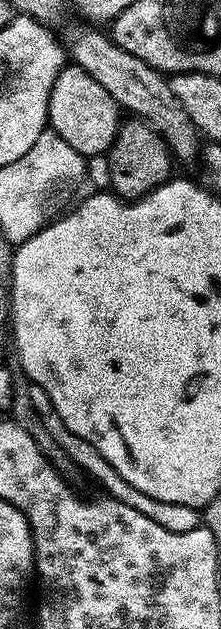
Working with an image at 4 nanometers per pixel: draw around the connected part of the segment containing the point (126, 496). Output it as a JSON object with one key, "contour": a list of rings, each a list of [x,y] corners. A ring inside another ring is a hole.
{"contour":[[[30,385],[29,395],[31,404],[35,404],[35,412],[41,418],[41,422],[49,429],[53,439],[65,449],[67,456],[73,461],[74,467],[81,469],[82,466],[105,489],[102,491],[106,495],[117,498],[123,504],[143,512],[143,516],[155,520],[155,524],[167,528],[167,532],[191,532],[203,524],[201,510],[191,508],[187,504],[167,504],[167,500],[155,500],[155,496],[147,496],[147,492],[139,492],[139,488],[131,488],[131,484],[127,484],[127,480],[123,480],[123,476],[119,476],[119,472],[115,472],[115,468],[111,468],[111,464],[107,464],[107,460],[103,460],[103,456],[95,447],[87,444],[87,440],[75,436],[75,432],[71,432],[71,428],[67,428],[67,424],[63,424],[59,412],[55,412],[55,404],[51,404],[51,396],[47,396],[47,392],[43,392],[43,388]]]}

